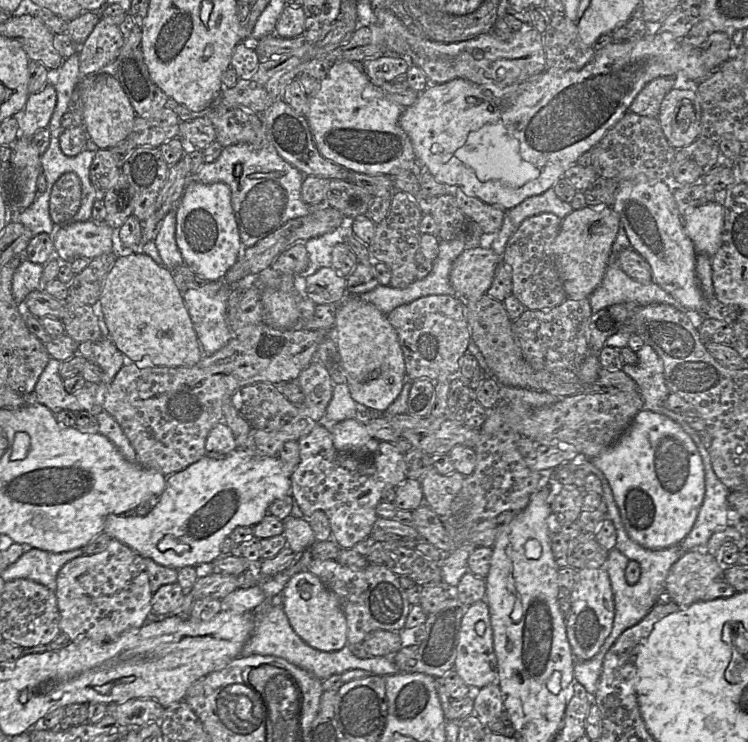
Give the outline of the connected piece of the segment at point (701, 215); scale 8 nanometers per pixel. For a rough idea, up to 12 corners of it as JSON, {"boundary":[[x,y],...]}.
{"boundary":[[714,201],[683,218],[697,254],[718,251],[724,206]]}

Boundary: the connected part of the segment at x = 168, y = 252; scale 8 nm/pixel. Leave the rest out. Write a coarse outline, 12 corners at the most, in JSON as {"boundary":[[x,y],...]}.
{"boundary":[[177,205],[164,217],[155,241],[142,253],[171,272],[181,293],[177,267],[185,264],[176,243]]}

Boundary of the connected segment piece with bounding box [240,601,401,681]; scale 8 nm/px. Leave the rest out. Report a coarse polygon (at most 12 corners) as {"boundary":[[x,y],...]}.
{"boundary":[[265,601],[240,656],[276,656],[321,681],[361,669],[401,673],[392,657],[321,651],[291,627],[282,605]]}

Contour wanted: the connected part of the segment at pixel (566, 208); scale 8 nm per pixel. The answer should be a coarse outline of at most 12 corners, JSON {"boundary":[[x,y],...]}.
{"boundary":[[553,188],[507,211],[515,228],[526,218],[553,213],[564,219],[574,209]]}

